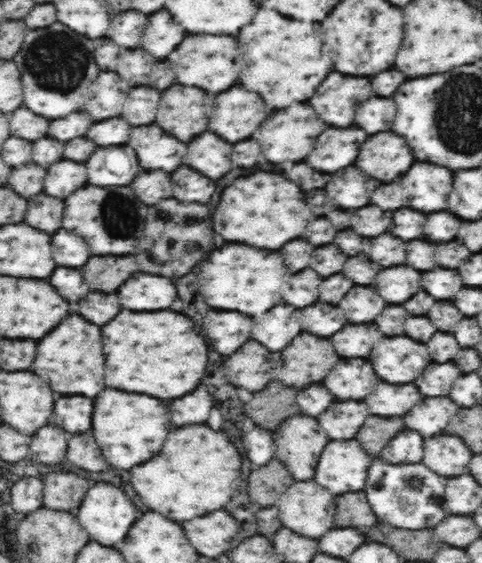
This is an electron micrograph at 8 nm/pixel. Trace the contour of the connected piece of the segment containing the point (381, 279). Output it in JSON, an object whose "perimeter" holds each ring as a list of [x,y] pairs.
{"perimeter":[[[399,265],[399,267],[383,269],[375,277],[373,287],[385,301],[389,301],[389,303],[405,303],[417,291],[421,291],[419,277],[421,277],[419,271],[415,271],[415,269],[407,267],[407,265]]]}

